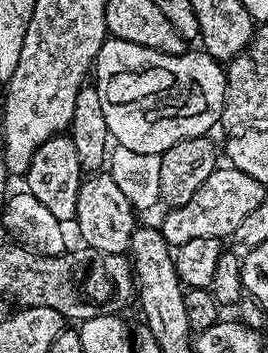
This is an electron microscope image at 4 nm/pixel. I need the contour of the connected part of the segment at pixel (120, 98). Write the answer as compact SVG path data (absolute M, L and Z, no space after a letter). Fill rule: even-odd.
M107 36L100 47L98 58L92 66L92 81L100 95L100 107L104 107L104 120L108 122L111 138L118 145L128 147L144 155L161 155L176 143L193 137L205 137L213 125L219 124L224 107L226 70L223 62L209 57L205 51L187 51L180 55L168 55L128 43L124 39Z

